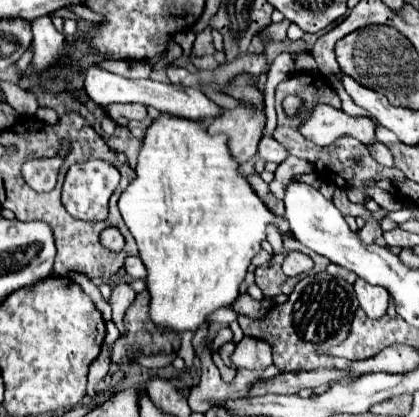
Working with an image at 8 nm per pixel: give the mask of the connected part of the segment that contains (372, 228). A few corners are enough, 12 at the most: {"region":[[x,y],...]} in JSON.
{"region":[[385,211],[373,213],[363,229],[357,231],[363,243],[371,245],[383,235],[379,219]]}

